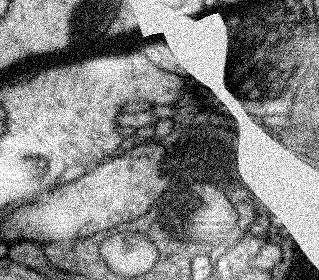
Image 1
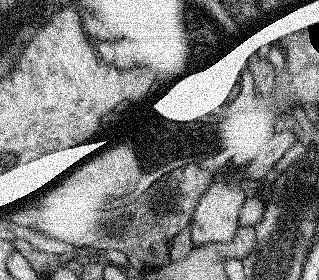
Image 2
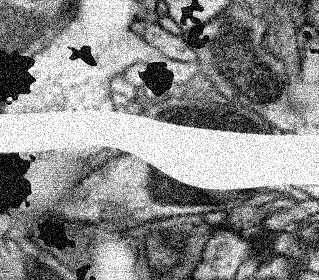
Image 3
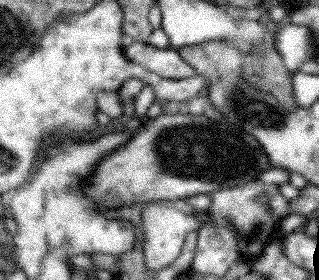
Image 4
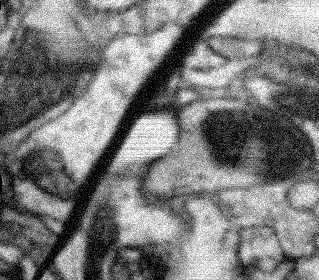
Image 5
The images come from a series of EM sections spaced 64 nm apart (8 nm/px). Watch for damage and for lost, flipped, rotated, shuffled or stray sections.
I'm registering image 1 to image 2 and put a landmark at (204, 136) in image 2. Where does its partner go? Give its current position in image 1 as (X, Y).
(229, 145)

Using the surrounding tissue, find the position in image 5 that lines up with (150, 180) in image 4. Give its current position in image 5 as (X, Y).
(188, 176)

